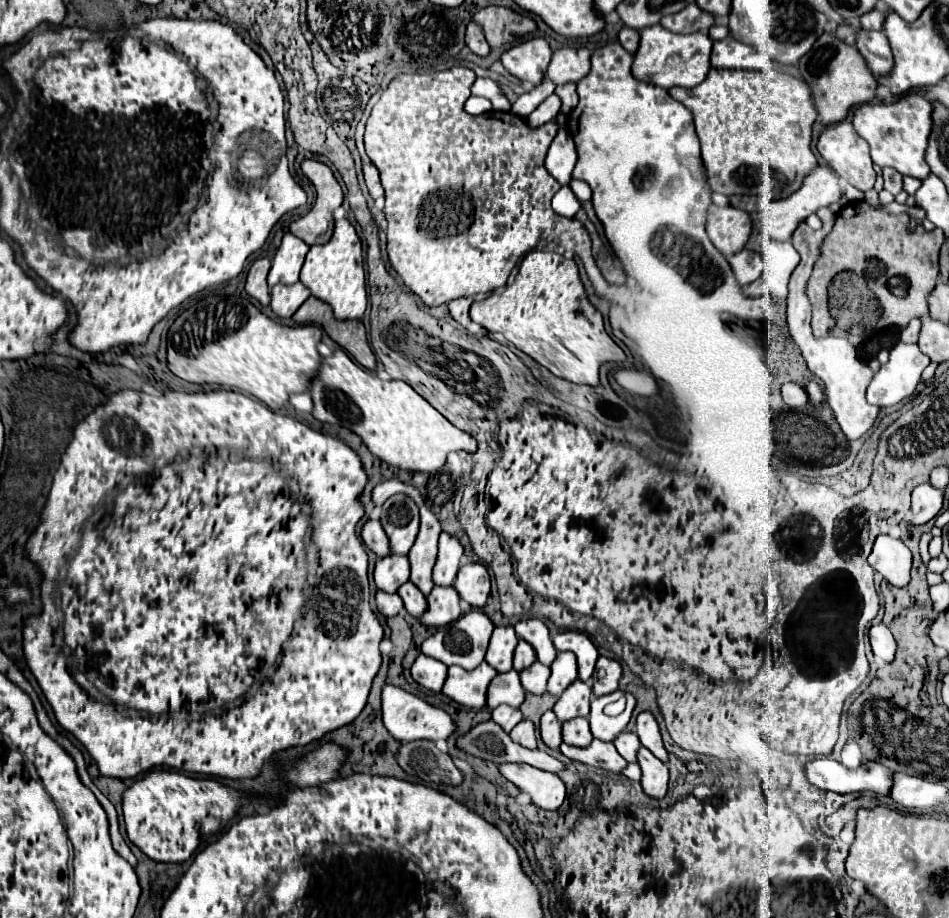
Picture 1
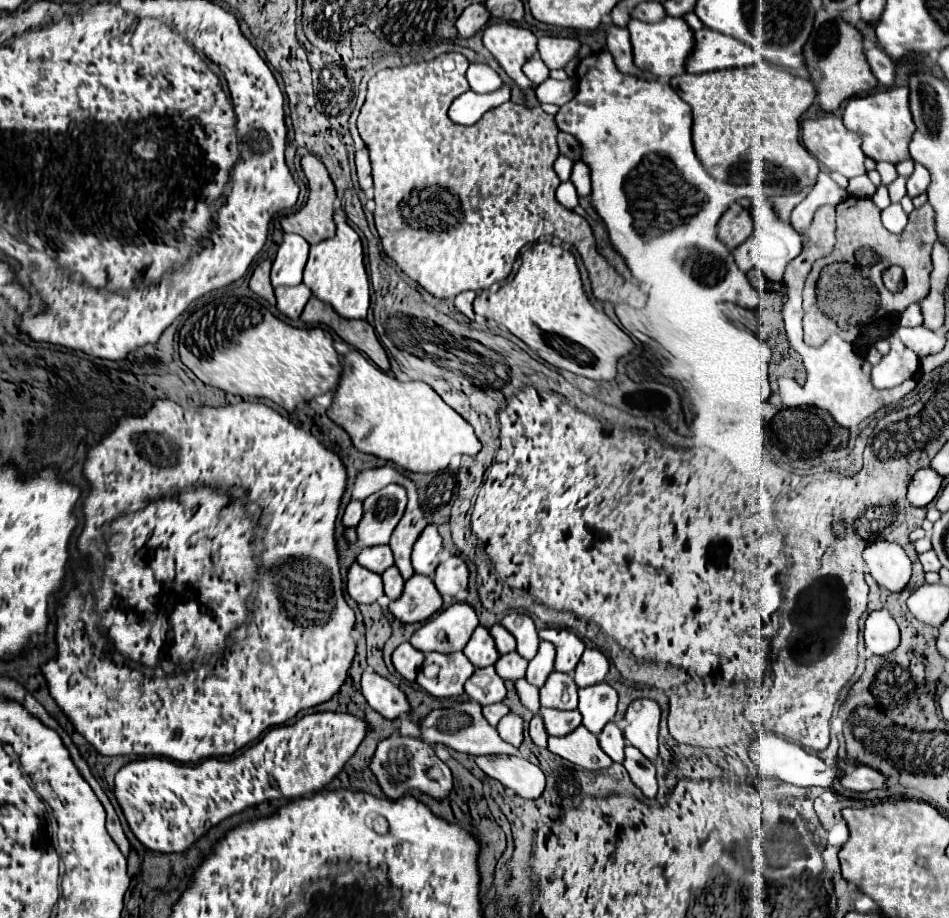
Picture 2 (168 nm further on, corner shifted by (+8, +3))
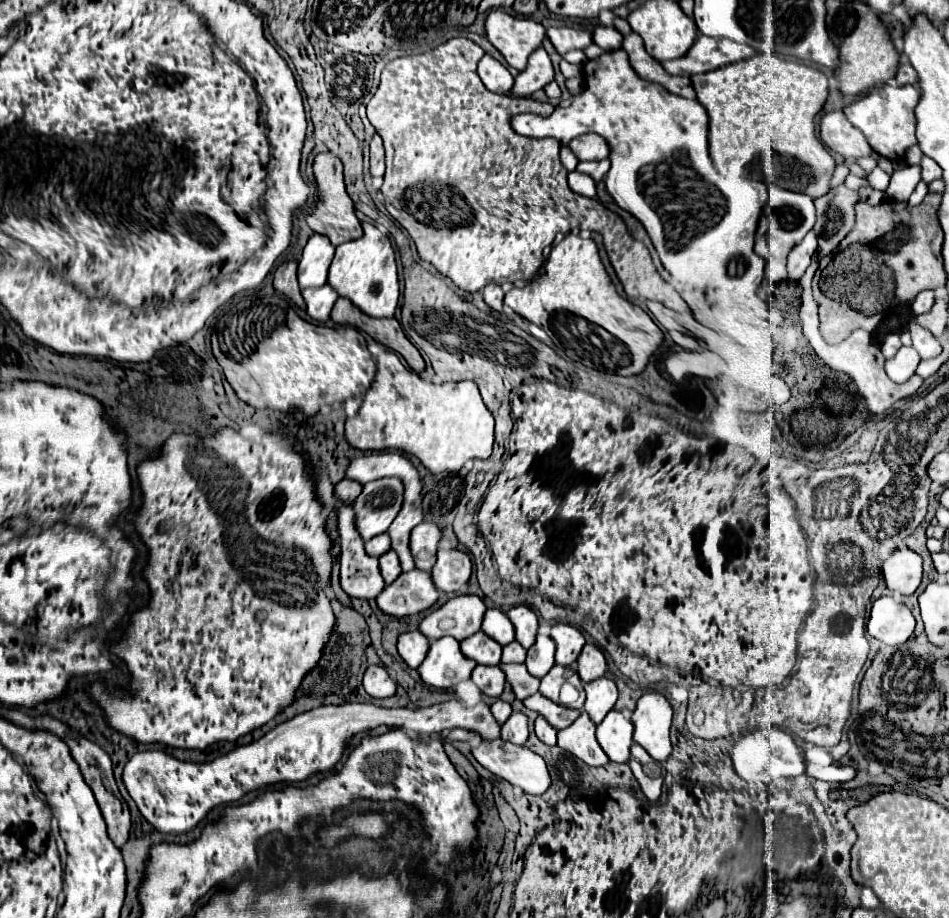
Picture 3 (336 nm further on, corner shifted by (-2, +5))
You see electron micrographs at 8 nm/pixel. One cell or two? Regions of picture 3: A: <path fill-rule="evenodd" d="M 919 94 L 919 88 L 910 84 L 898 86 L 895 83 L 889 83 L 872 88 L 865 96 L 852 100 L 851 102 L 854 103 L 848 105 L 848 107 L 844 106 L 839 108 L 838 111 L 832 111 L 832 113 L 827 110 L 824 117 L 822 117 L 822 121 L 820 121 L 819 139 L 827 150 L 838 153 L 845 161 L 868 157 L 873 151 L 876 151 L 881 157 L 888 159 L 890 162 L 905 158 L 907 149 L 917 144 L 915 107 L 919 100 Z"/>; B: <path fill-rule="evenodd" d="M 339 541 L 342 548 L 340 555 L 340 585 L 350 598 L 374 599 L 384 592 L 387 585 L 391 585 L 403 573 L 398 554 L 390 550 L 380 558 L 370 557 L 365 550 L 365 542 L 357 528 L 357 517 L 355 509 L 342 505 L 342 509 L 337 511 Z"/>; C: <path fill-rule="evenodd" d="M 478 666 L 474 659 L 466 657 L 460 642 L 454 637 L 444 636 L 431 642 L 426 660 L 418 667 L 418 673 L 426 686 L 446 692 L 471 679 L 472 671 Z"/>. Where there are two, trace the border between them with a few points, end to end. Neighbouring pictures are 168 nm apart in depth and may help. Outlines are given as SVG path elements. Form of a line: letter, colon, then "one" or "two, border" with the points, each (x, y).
A: two, border (842, 108), (845, 116), (864, 135), (873, 150)
B: two, border (379, 558), (379, 569), (386, 585)
C: one

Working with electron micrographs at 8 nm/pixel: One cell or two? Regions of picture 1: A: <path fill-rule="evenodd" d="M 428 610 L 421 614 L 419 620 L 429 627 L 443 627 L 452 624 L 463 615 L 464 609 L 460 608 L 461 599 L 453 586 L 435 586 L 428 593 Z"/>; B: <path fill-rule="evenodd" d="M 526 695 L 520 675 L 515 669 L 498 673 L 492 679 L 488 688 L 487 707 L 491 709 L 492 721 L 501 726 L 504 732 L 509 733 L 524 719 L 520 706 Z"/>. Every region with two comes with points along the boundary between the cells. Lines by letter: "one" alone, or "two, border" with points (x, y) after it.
A: one
B: two, border (519, 708), (500, 704), (491, 709)

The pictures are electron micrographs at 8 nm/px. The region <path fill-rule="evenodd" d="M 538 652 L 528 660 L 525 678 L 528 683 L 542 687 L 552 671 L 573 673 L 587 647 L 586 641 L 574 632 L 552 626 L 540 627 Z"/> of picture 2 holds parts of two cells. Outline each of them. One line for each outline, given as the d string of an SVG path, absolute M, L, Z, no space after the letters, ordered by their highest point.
M542 626L537 633L539 640L548 641L555 647L553 671L573 673L587 647L586 641L570 630L552 626Z
M539 640L538 652L533 659L528 660L525 678L528 683L542 687L548 675L552 674L554 669L555 647L548 641Z

